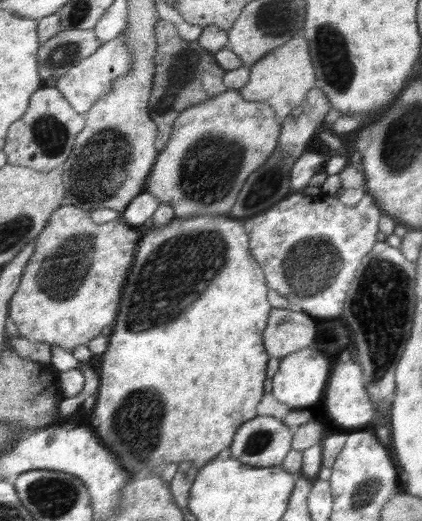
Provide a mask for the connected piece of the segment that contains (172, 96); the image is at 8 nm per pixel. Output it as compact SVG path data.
M160 19L156 22L156 34L154 38L158 41L158 48L154 54L154 84L148 102L148 114L156 123L158 136L155 146L161 151L166 147L172 132L172 125L183 110L192 105L202 103L227 88L223 83L226 71L218 66L214 54L200 46L199 41L186 41L178 36L178 30L172 22Z

